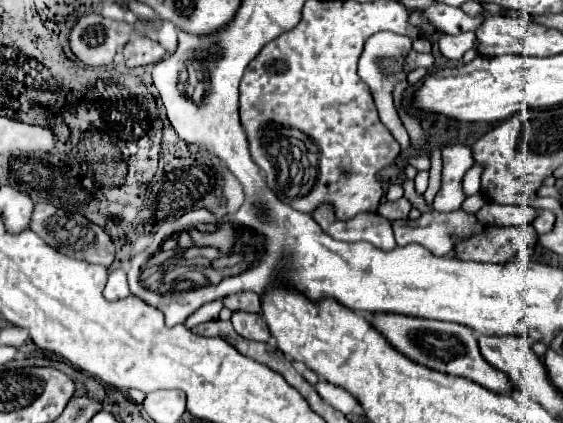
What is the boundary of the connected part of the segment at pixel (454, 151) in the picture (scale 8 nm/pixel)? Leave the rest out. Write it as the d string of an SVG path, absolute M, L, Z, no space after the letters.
M464 144L446 146L442 150L442 161L441 186L432 206L438 212L454 212L460 210L466 198L462 190L462 176L474 164L472 148Z

